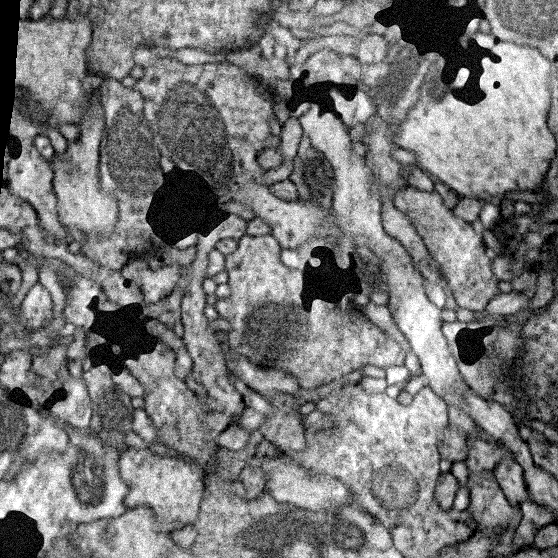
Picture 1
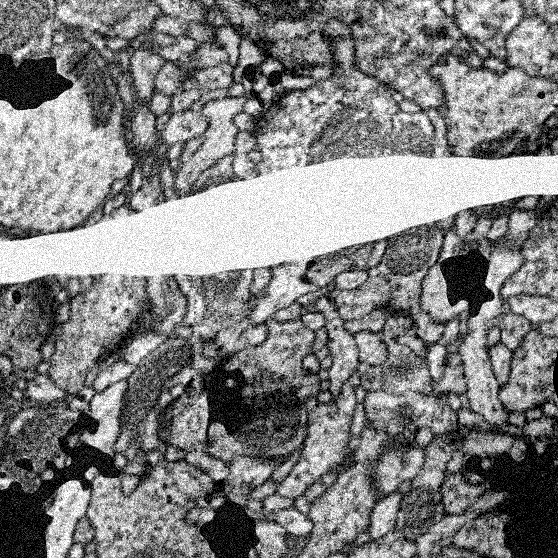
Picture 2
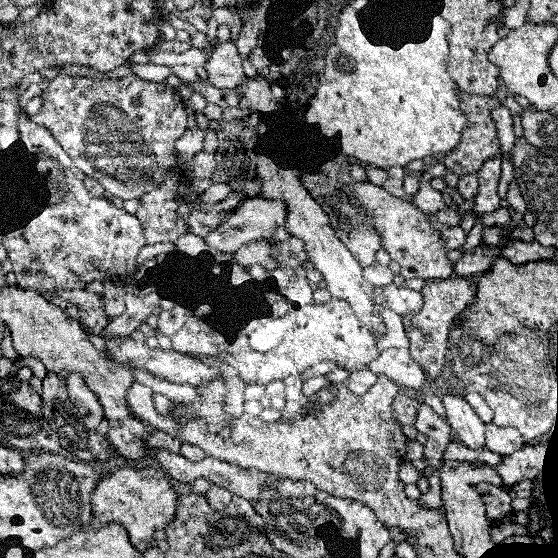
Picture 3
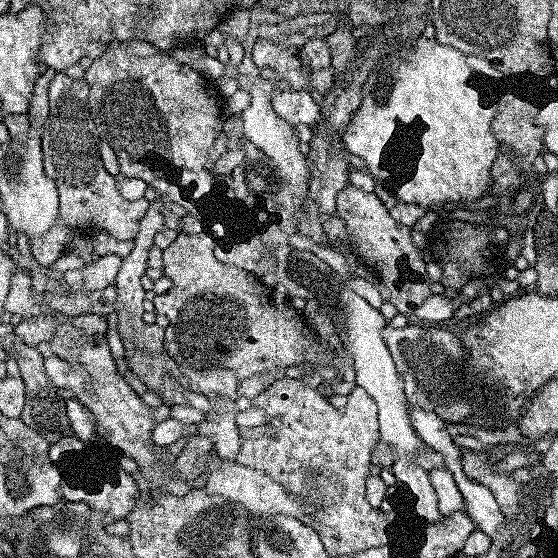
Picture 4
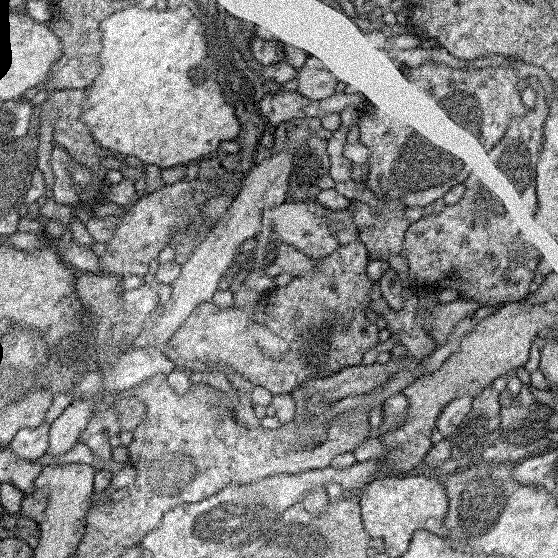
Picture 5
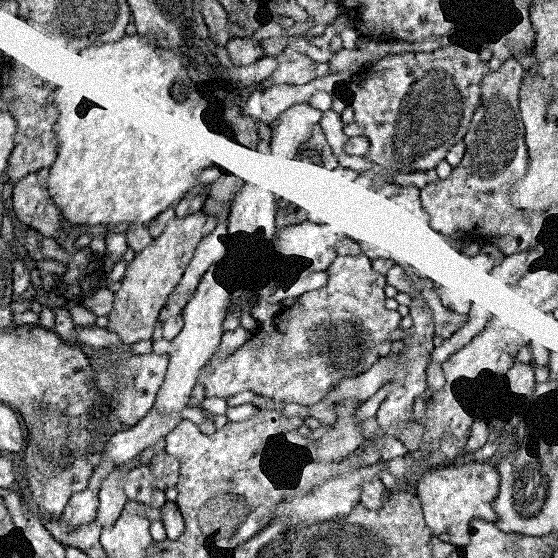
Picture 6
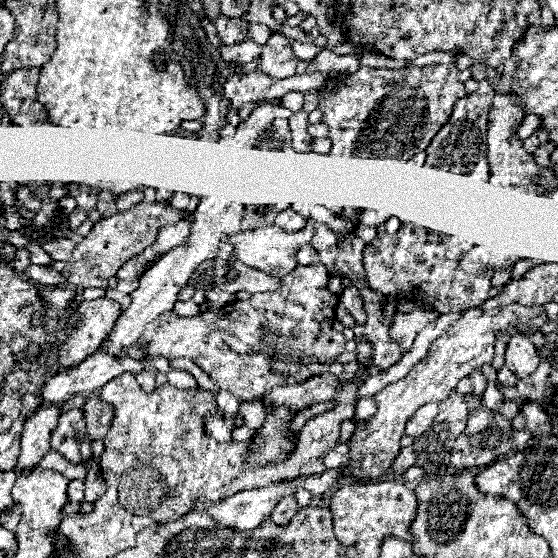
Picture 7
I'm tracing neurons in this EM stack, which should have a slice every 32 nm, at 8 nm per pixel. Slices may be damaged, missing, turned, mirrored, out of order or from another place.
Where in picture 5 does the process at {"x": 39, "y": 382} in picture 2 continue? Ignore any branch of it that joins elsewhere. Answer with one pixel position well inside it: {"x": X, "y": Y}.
{"x": 80, "y": 258}

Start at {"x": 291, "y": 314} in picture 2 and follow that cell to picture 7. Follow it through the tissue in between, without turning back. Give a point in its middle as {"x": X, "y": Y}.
{"x": 308, "y": 255}

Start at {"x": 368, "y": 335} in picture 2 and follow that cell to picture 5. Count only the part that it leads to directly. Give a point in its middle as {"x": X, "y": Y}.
{"x": 444, "y": 320}

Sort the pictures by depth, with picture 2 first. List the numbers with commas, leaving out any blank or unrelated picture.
2, 4, 1, 6, 7, 5, 3

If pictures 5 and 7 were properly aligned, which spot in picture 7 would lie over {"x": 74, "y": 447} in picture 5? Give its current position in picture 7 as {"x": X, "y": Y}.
{"x": 47, "y": 453}

